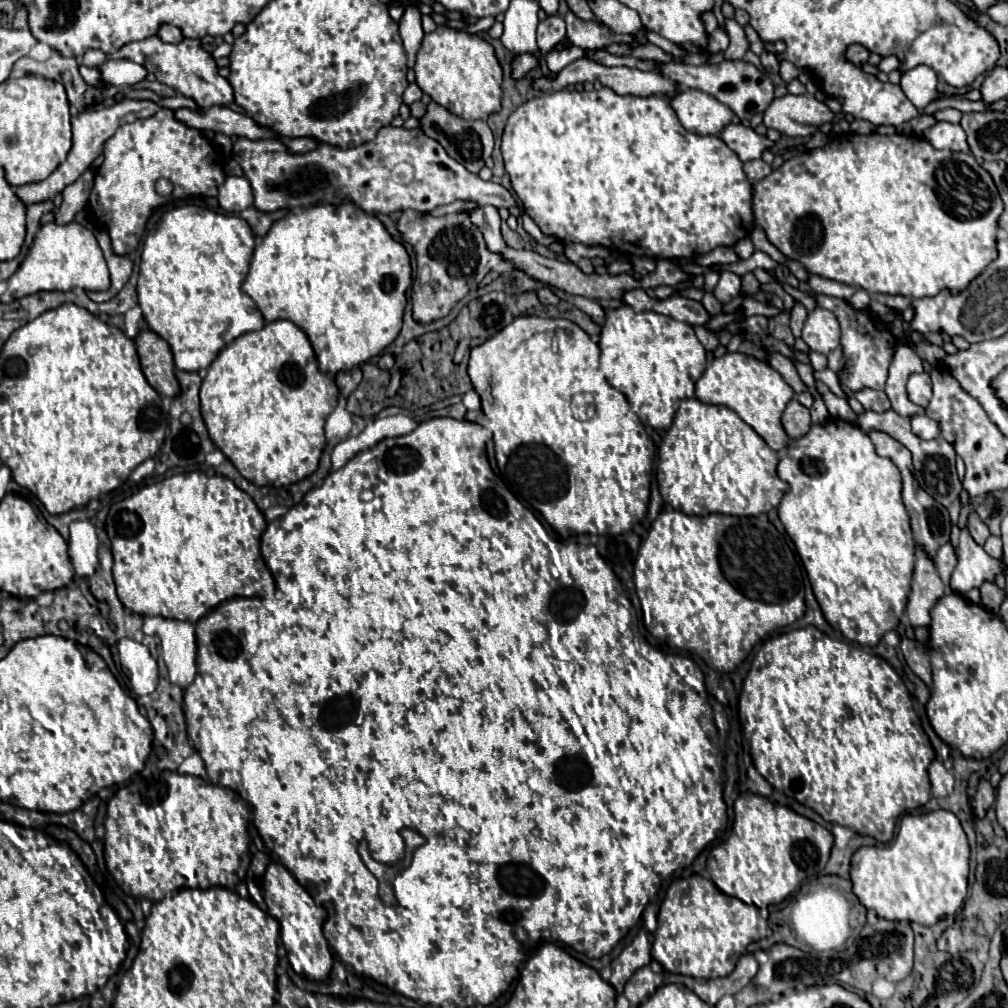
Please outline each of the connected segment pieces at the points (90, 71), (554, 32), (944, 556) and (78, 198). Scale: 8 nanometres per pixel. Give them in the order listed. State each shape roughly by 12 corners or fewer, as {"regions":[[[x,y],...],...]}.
{"regions":[[[79,66],[81,76],[91,86],[103,84],[97,68]],[[553,14],[537,26],[537,46],[543,54],[565,38],[565,22]],[[951,544],[939,548],[935,566],[945,586],[957,564]],[[93,170],[63,190],[55,224],[69,224],[87,204]]]}

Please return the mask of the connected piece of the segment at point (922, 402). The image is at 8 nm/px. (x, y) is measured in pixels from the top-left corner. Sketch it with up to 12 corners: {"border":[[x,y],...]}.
{"border":[[927,372],[911,374],[907,396],[919,406],[931,400],[931,378]]}

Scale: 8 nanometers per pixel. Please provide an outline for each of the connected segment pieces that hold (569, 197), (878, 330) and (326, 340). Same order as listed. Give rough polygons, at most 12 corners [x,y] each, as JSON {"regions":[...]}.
{"regions":[[[557,90],[507,120],[543,234],[697,258],[755,228],[743,162],[669,100]],[[813,294],[841,324],[839,382],[883,390],[897,338],[847,300]],[[351,202],[275,222],[243,290],[319,370],[397,338],[411,262]]]}

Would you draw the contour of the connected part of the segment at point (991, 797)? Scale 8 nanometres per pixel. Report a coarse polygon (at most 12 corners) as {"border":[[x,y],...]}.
{"border":[[981,780],[971,804],[977,818],[983,818],[995,802],[995,788]]}

